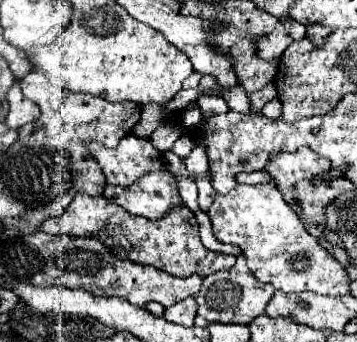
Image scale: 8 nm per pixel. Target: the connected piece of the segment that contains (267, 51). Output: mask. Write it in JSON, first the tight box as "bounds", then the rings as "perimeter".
{"bounds":[258,21,292,59],"perimeter":[[[280,21],[280,25],[276,27],[274,33],[270,33],[270,37],[262,35],[258,37],[258,55],[262,59],[274,59],[274,57],[282,57],[284,49],[292,43],[292,37],[286,33],[286,25],[284,21]]]}

